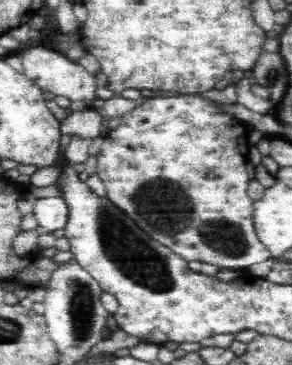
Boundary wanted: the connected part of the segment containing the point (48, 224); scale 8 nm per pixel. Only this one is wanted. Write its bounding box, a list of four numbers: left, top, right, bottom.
[31,196,68,233]

